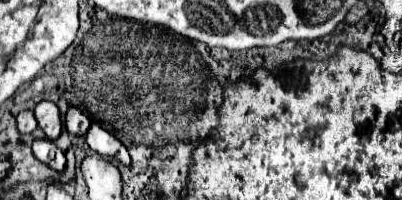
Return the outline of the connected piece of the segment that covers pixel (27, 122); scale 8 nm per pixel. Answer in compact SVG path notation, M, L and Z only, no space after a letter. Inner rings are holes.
M26 110L26 112L20 112L18 114L18 132L20 134L32 134L38 126L36 126L36 118L34 118L34 112L32 110Z

